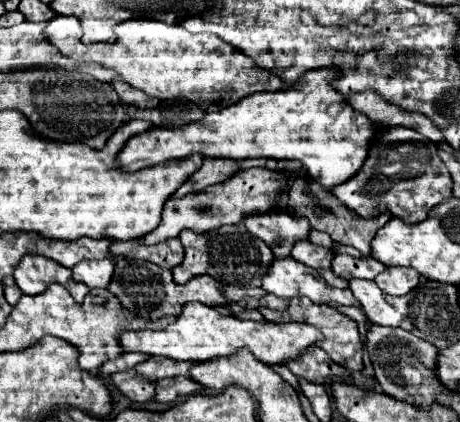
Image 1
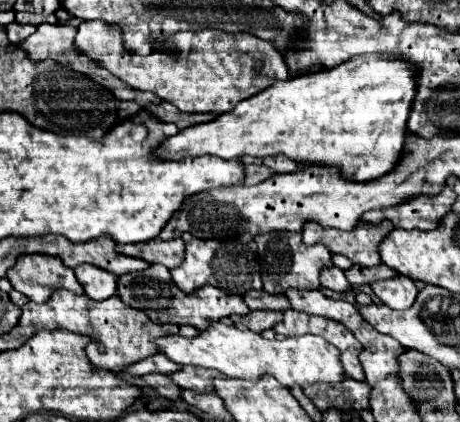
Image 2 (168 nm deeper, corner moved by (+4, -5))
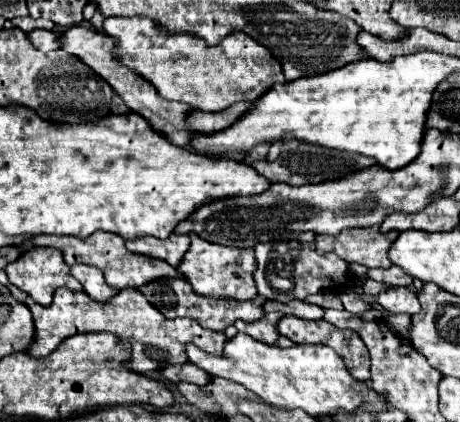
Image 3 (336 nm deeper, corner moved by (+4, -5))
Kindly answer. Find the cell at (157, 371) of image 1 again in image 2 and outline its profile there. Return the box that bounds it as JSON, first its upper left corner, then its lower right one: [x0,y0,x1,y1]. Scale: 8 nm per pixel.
[168,367,220,391]

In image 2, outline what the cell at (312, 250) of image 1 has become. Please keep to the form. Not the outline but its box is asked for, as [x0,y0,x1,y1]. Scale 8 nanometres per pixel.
[320,267,350,293]

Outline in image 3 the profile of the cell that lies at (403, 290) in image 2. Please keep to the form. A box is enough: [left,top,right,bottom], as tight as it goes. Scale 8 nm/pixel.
[378,287,420,315]

